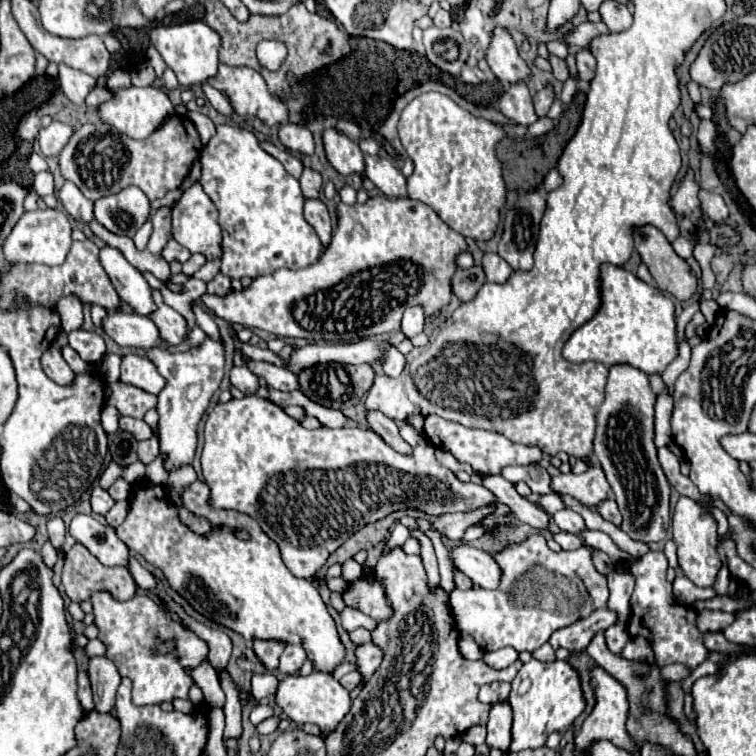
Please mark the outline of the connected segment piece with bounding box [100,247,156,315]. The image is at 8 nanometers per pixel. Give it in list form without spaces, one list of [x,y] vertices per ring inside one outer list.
[[[112,247],[100,249],[100,263],[108,273],[120,299],[126,305],[130,305],[134,313],[150,315],[156,311],[152,289],[146,283],[144,275],[136,267],[132,267],[118,249],[112,249]]]

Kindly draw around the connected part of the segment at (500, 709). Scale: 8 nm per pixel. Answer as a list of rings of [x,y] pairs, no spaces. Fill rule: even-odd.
[[[494,703],[490,711],[488,721],[488,737],[486,745],[490,749],[500,749],[502,753],[508,753],[512,743],[512,707],[508,703]]]

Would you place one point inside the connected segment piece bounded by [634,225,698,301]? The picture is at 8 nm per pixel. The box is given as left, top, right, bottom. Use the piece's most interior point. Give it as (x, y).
(672, 274)

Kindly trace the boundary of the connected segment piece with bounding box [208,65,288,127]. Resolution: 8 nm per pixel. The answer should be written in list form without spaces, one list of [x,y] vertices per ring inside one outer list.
[[[220,65],[216,77],[210,79],[208,83],[210,83],[214,89],[222,91],[224,95],[228,95],[228,101],[230,101],[234,113],[238,113],[238,115],[254,115],[254,117],[258,117],[258,119],[260,119],[264,125],[268,125],[268,127],[272,127],[272,125],[282,125],[282,123],[288,121],[288,107],[268,91],[264,77],[262,77],[256,69]]]

